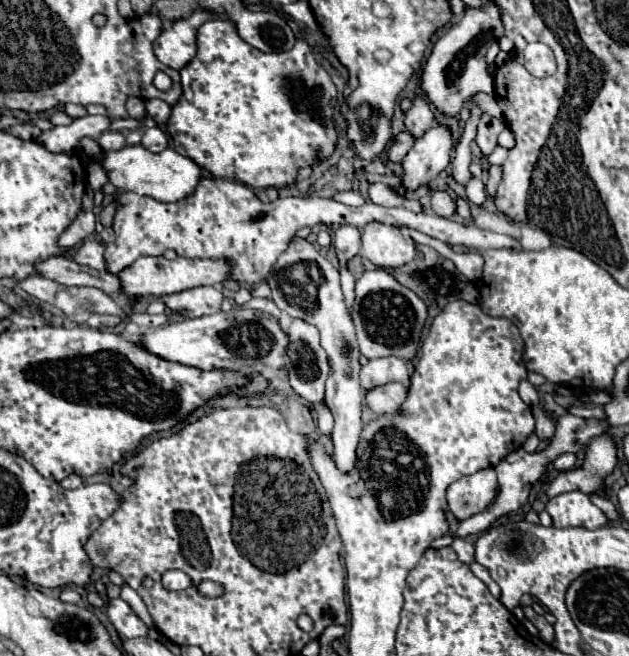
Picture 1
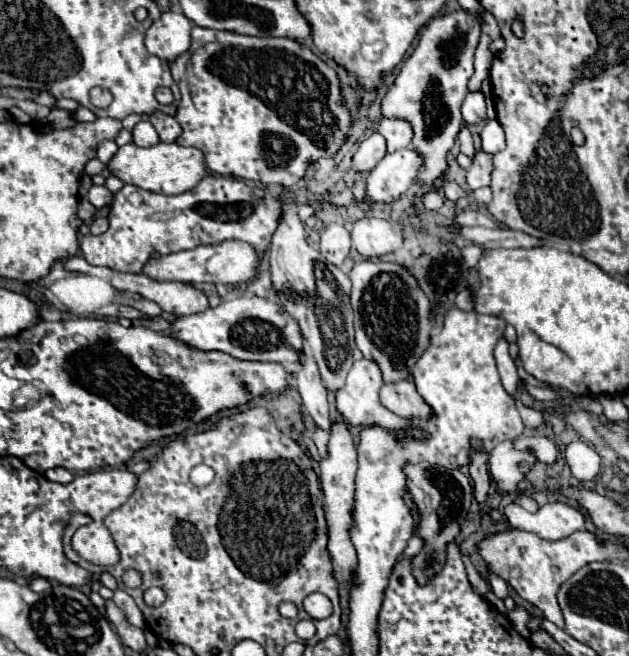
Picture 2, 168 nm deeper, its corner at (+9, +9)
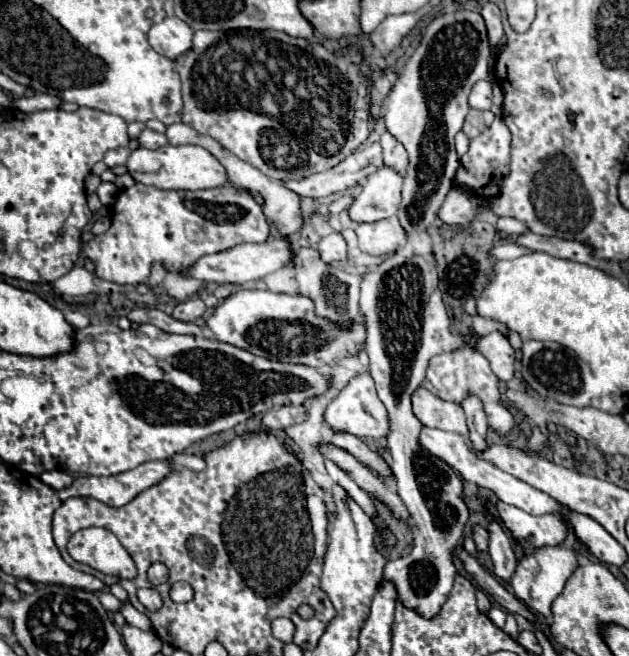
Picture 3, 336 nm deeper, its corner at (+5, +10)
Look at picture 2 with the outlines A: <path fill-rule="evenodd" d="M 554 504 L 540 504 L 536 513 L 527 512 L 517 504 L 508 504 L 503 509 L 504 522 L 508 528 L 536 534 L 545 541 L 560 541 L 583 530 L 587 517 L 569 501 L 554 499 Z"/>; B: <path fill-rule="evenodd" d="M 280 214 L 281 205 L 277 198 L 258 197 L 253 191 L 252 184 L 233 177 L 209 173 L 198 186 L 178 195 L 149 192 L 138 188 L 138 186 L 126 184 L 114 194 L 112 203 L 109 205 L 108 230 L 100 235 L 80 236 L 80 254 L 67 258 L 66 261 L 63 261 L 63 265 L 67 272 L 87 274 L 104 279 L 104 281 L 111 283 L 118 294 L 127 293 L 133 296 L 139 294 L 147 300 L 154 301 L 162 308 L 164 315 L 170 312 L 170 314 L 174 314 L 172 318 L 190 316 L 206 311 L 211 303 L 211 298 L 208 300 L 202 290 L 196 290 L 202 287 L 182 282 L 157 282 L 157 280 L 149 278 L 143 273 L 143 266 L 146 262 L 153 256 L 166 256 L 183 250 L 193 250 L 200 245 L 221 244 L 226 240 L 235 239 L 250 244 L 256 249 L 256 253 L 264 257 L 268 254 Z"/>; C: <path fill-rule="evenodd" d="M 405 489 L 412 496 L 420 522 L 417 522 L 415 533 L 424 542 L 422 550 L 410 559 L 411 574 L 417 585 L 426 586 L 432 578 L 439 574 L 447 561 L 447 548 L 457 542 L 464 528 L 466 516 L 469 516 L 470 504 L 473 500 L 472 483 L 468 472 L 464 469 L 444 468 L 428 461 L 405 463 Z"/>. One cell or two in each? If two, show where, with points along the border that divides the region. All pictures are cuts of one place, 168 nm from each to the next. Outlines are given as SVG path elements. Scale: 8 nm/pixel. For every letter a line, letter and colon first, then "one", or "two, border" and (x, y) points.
A: one
B: two, border (79, 254), (92, 265), (105, 266), (118, 271), (142, 273)
C: one

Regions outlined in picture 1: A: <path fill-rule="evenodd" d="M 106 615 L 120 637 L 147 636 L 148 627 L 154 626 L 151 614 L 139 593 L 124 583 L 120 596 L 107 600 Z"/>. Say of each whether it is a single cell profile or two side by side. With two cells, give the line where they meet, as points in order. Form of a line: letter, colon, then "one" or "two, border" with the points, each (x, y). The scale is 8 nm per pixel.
A: two, border (120, 595), (133, 612), (147, 628)

